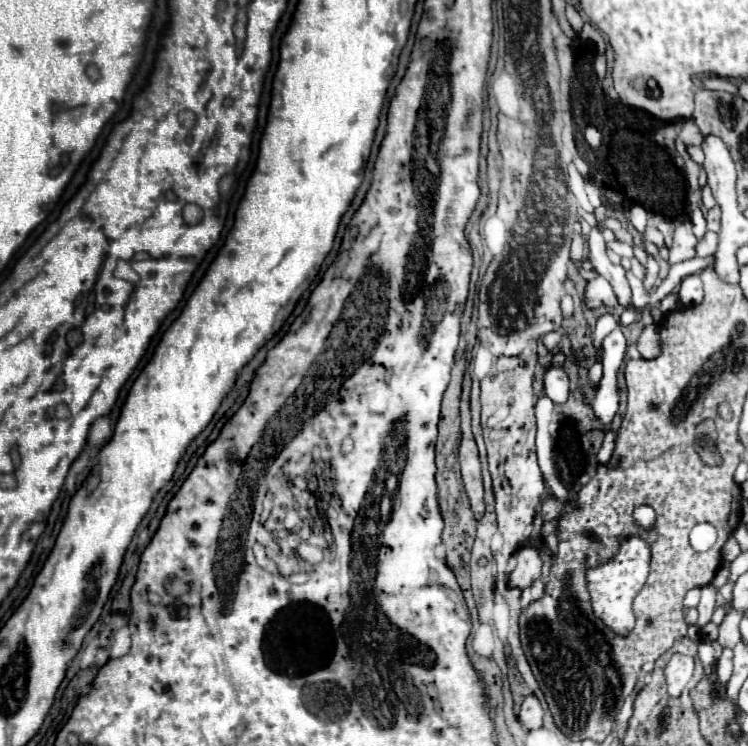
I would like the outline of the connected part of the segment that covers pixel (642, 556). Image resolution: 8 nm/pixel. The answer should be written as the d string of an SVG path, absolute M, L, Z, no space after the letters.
M625 535L625 537L621 537L617 555L613 559L599 563L597 567L591 567L587 571L587 587L589 587L593 611L617 635L627 635L635 627L633 599L637 597L639 589L643 589L643 585L649 577L649 563L651 563L649 541L645 541L637 535Z

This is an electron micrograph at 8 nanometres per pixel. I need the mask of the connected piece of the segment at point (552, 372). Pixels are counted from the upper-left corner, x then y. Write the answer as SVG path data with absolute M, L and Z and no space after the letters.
M553 367L543 375L543 389L553 403L565 403L569 399L569 377L561 367Z

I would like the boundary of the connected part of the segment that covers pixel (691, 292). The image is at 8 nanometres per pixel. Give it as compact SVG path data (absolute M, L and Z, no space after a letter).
M689 275L683 279L679 297L681 297L685 307L693 307L693 305L699 305L703 301L703 283L701 283L699 275Z

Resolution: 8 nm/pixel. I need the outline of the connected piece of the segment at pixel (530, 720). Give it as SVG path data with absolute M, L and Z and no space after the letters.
M535 695L525 697L525 701L521 705L521 711L519 711L519 721L527 729L539 729L543 725L543 715L545 715L545 711L543 711L539 699Z

